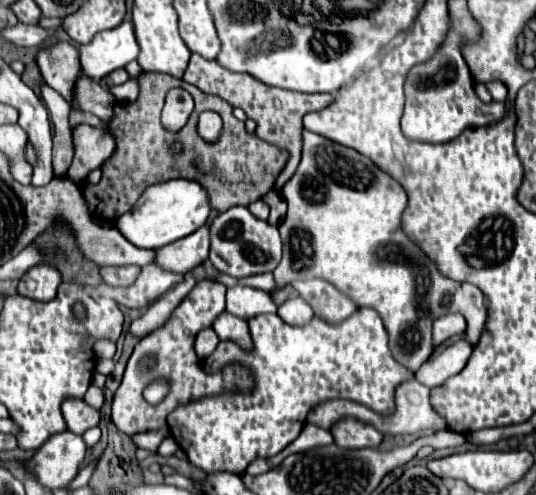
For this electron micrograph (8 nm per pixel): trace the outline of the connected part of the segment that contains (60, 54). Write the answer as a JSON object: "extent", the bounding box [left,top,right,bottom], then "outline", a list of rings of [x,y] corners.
{"extent":[36,41,80,101],"outline":[[[56,41],[36,53],[36,63],[44,81],[72,101],[74,81],[80,75],[78,51],[68,41]]]}

